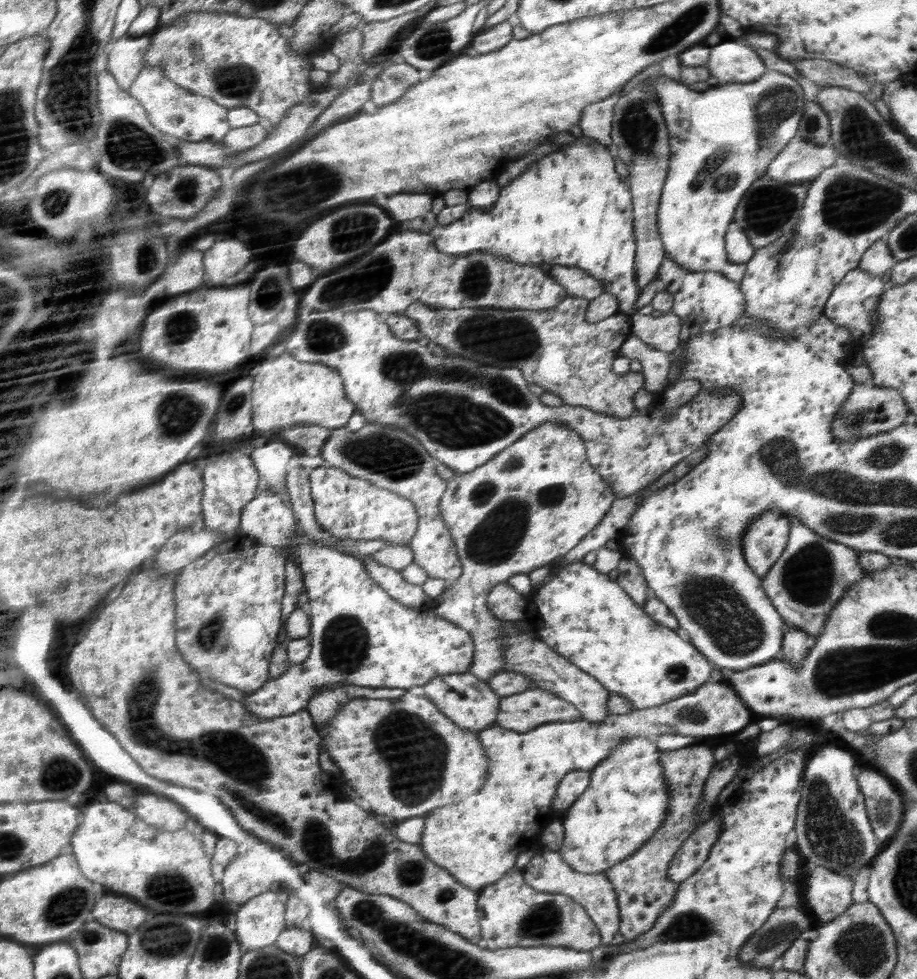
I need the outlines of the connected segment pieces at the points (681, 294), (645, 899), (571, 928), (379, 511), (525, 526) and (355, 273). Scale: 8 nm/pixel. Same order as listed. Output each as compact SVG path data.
M666 254L659 274L661 275L659 288L672 294L674 306L671 312L681 320L679 342L682 342L682 346L688 342L690 336L729 327L736 318L743 316L744 308L747 308L747 299L744 296L742 285L728 280L728 277L721 272L690 271Z
M699 742L680 750L662 752L661 755L664 776L666 776L668 792L670 792L667 819L639 852L628 856L628 859L614 864L612 868L604 872L618 894L619 915L622 917L620 934L626 941L636 940L640 934L648 932L658 920L658 916L674 900L678 883L668 879L668 864L674 858L676 850L682 846L682 842L685 842L696 829L698 804L702 802L702 796L704 796L704 784L717 764L710 747Z
M512 868L498 882L478 891L479 923L482 925L480 946L490 950L522 947L574 948L592 950L602 944L602 934L583 905L570 896L540 892L523 879L519 869Z
M323 464L311 469L309 486L316 522L324 532L332 536L333 541L352 538L384 540L386 545L404 545L418 530L418 510L411 500L394 491L349 476L340 468L330 468Z
M548 422L540 424L539 427L532 428L530 432L524 435L524 440L520 440L520 444L514 444L512 448L508 448L508 452L500 452L500 456L496 456L496 460L492 460L492 464L483 464L482 467L475 468L474 471L467 473L457 473L455 478L447 481L448 496L444 496L444 508L439 508L440 512L444 512L444 519L448 520L448 528L451 529L451 535L456 536L456 549L460 548L460 560L464 560L464 580L456 580L449 584L449 587L441 595L434 600L434 608L436 614L440 617L450 620L453 624L463 628L464 631L470 633L474 645L473 661L467 672L472 676L480 678L480 680L487 681L495 674L499 674L500 670L504 670L504 625L496 619L488 608L487 596L491 594L492 588L498 583L502 583L511 576L522 573L533 574L537 568L549 564L556 558L564 557L580 540L590 534L598 524L606 517L610 511L616 495L612 488L595 472L594 466L590 463L587 456L587 446L578 432L574 432L572 428L568 428L566 424L556 424L556 422Z
M409 229L393 233L384 244L348 268L316 280L299 298L299 310L370 309L386 316L404 313L411 304L422 303L435 309L489 307L540 311L559 306L568 295L567 289L540 267L514 264L482 250L456 256L448 254L437 248L432 234Z

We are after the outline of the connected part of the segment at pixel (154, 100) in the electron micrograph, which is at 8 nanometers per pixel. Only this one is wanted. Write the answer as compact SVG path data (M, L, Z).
M161 67L144 68L130 88L130 92L146 106L150 120L159 130L181 140L222 141L233 130L232 123L228 119L231 108L220 104L212 97L196 93L174 80L168 80Z

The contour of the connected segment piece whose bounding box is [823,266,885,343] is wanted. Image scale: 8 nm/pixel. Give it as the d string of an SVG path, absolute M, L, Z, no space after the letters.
M858 266L855 270L844 275L843 281L831 292L823 314L831 317L836 323L850 329L852 336L860 340L860 343L865 343L871 338L873 312L875 312L875 308L879 304L884 290L882 277L862 271Z

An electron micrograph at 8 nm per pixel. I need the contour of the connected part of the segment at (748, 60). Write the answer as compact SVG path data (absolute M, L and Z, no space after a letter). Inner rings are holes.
M736 41L712 46L705 66L720 84L752 82L768 72L762 58L751 47L738 46Z

